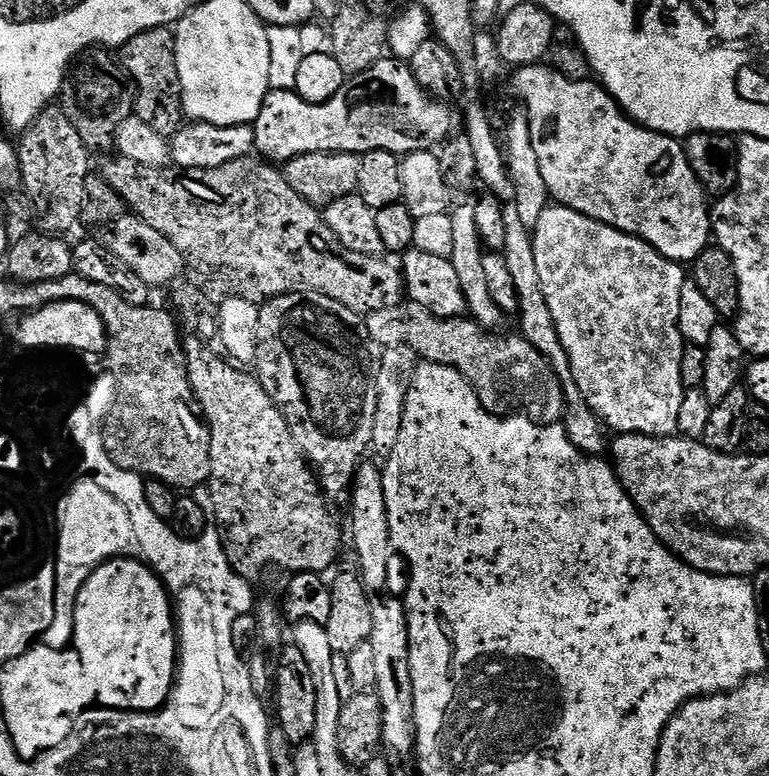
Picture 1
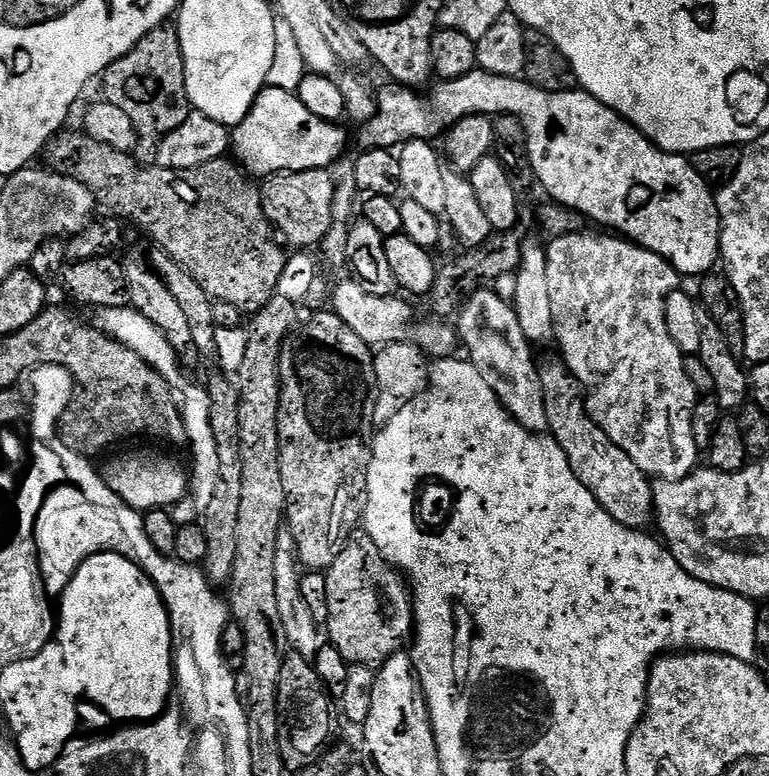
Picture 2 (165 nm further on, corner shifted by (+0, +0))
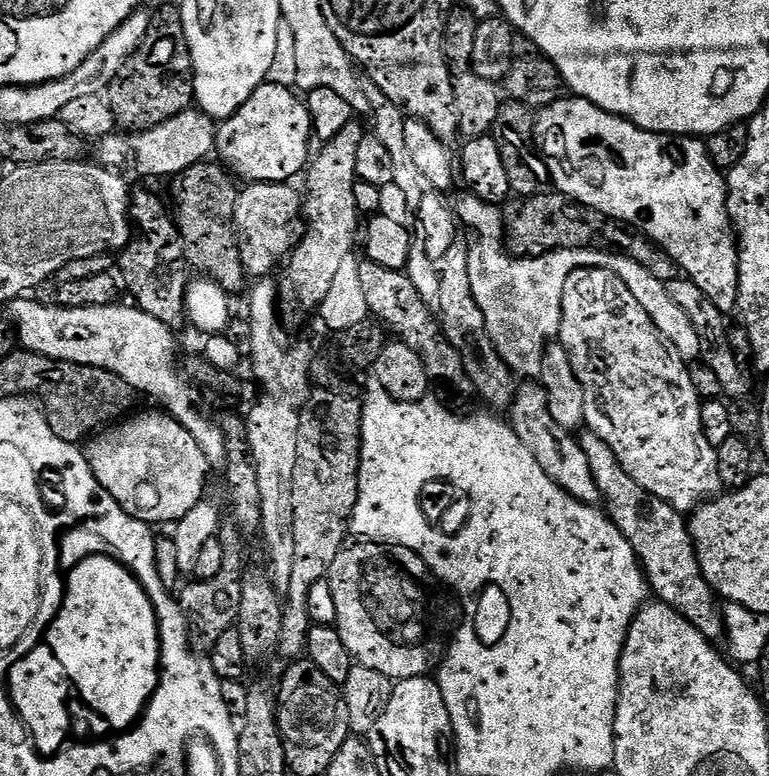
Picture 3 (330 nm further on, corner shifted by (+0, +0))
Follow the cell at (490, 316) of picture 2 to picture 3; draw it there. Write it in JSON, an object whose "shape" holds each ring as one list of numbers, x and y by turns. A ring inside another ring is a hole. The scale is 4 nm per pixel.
{"shape":[[524,382,517,387,516,397,510,409,510,423,522,446,526,446,530,454,534,454,538,466,542,466,542,470,546,470,549,478,558,486,562,486,566,494,584,504,596,506,601,503,600,491,594,482,594,474,590,474,590,462,587,461,586,454,582,454,579,439,569,429,554,422,544,388,539,382]]}

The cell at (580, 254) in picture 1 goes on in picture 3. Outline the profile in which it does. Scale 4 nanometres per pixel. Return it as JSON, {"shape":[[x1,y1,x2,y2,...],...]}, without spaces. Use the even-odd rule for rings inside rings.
{"shape":[[576,268,569,274,566,278,566,290,562,294,562,322,558,340,570,354,574,374,578,374,578,382,582,382,584,424,594,434,598,434,598,438,602,438,602,442,606,442,606,446,610,446,610,450,614,450,622,470,626,470,626,474,630,474,630,478,634,478,634,482,638,482,638,486,642,486,650,494,662,498,662,502,674,506,681,514,691,513,721,491,722,485,718,474,718,458,716,457,717,448,710,446,706,435,703,434,702,414,700,413,702,401,694,390,694,382,690,382,689,365,680,357,678,350,670,342,670,338,666,338,666,334,662,334,662,330,658,330,658,326,654,326,650,314,646,314,646,310,642,310,642,306,638,306,638,298,634,298,634,294,630,294,630,290,621,276,614,274,609,268]]}

